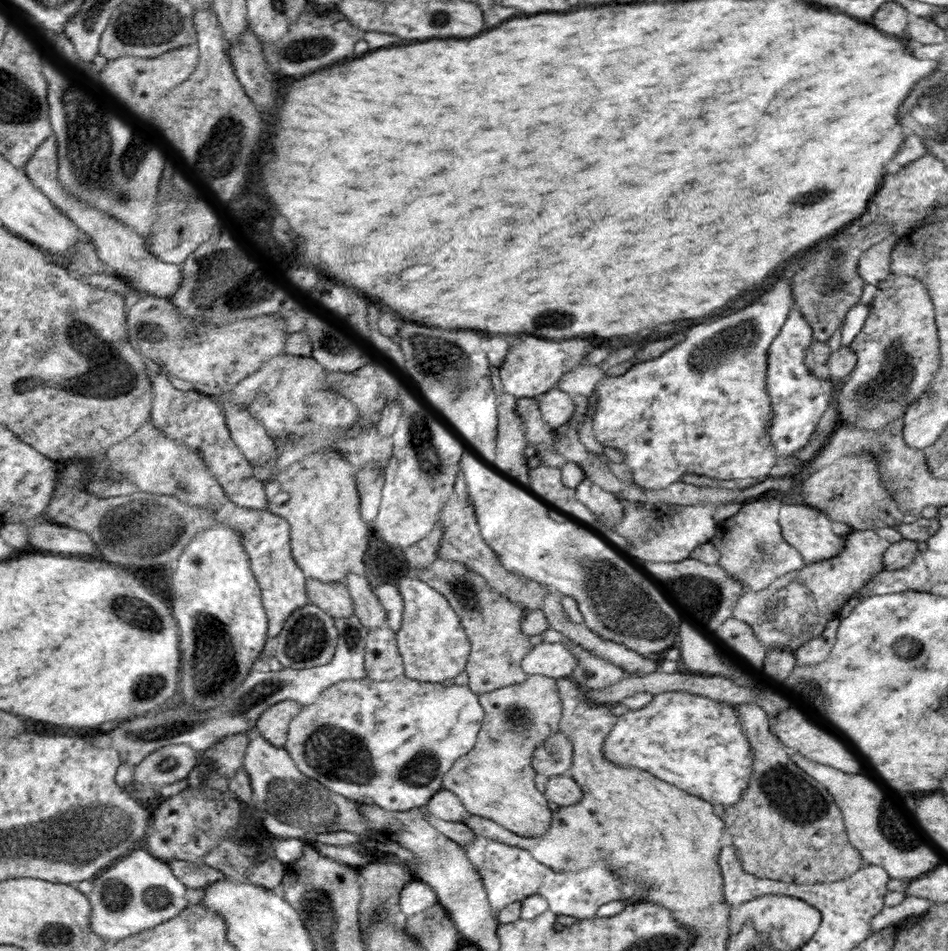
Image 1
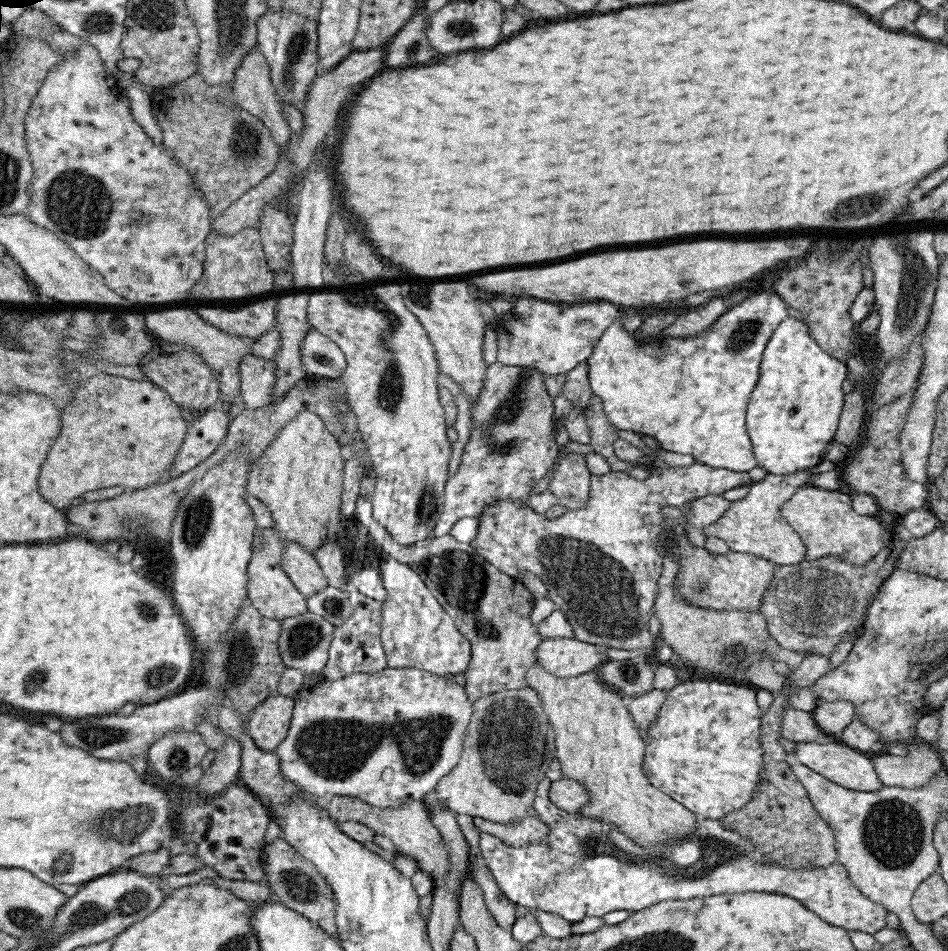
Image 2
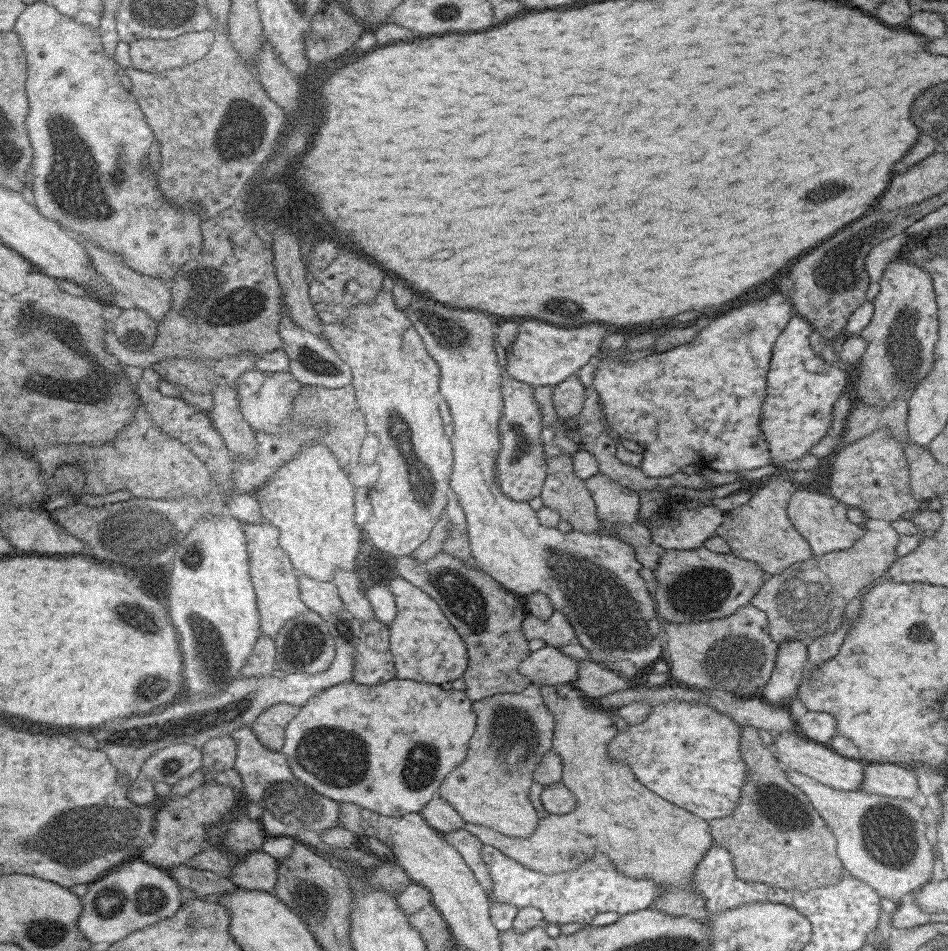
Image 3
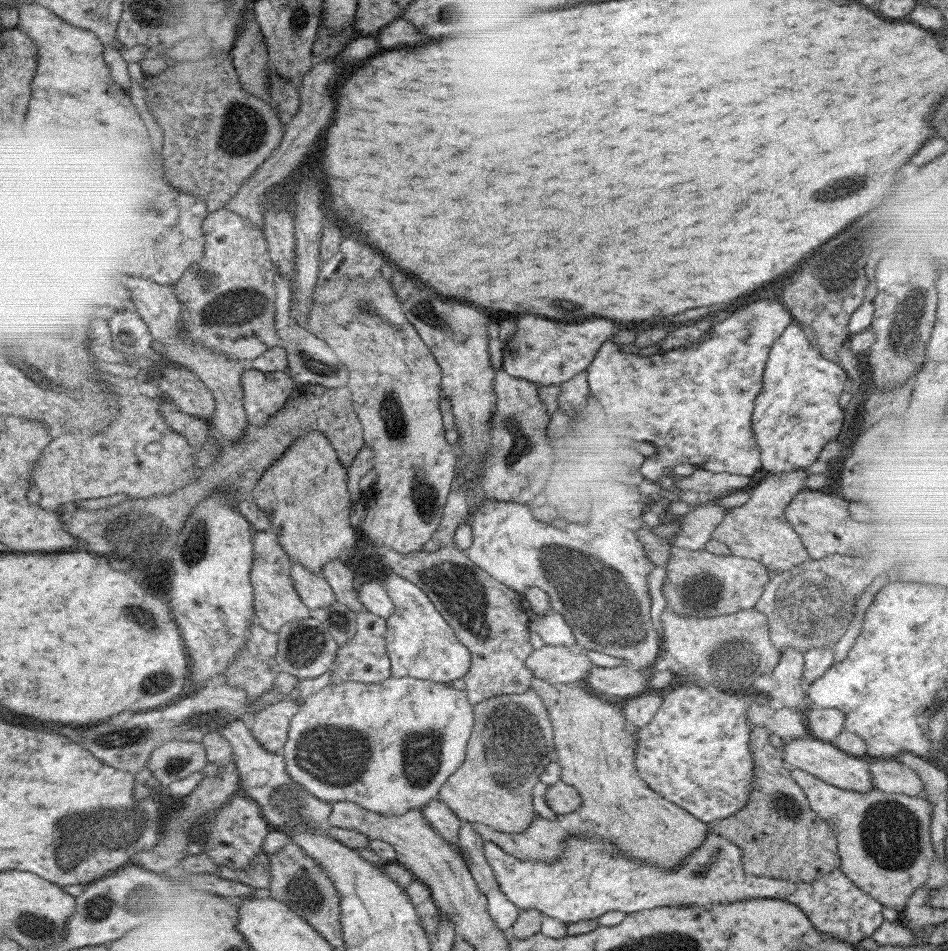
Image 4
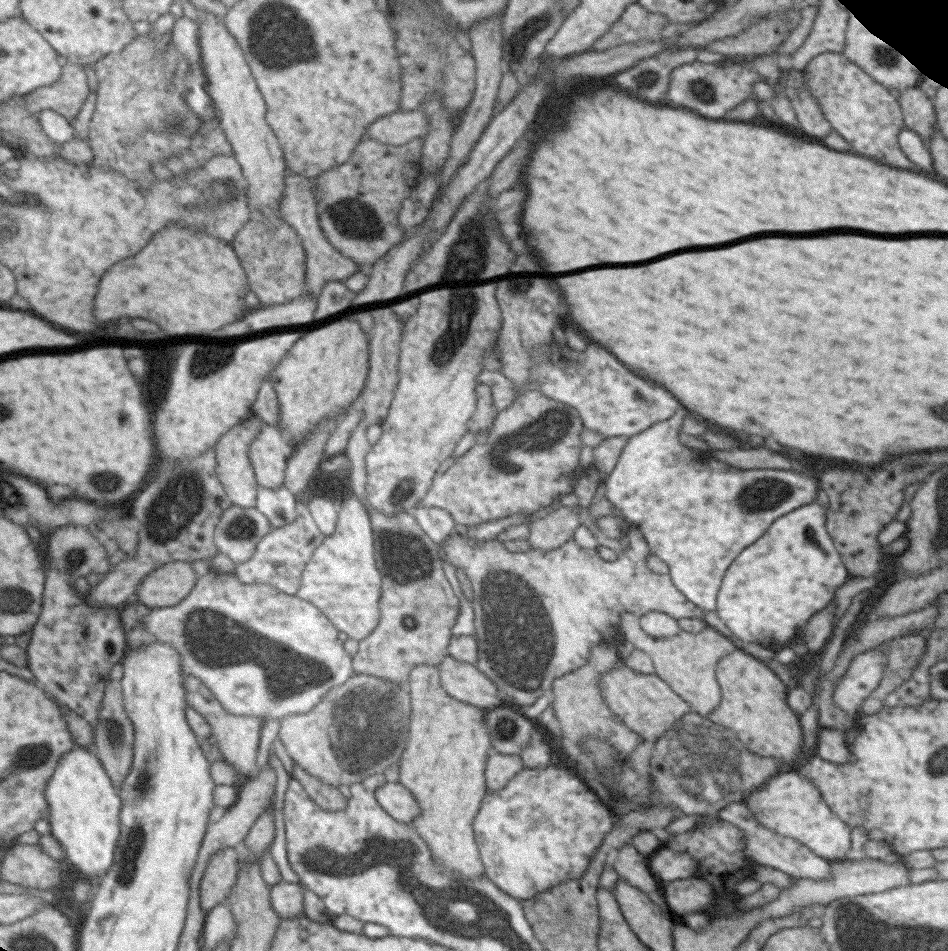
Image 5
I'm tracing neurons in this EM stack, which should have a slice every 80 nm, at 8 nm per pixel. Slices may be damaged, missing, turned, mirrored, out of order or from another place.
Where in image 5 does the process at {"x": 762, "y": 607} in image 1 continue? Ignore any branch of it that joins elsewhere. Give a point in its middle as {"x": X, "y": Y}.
{"x": 700, "y": 766}

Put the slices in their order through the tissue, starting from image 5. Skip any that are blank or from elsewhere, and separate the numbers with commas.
5, 2, 4, 3, 1

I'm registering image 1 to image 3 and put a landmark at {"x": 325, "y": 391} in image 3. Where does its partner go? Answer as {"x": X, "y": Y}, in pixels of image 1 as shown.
{"x": 339, "y": 375}

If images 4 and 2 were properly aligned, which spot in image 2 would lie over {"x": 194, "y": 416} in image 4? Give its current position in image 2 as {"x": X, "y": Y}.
{"x": 193, "y": 404}

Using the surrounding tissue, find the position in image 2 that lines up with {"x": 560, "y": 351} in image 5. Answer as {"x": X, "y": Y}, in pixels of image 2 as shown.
{"x": 488, "y": 319}

